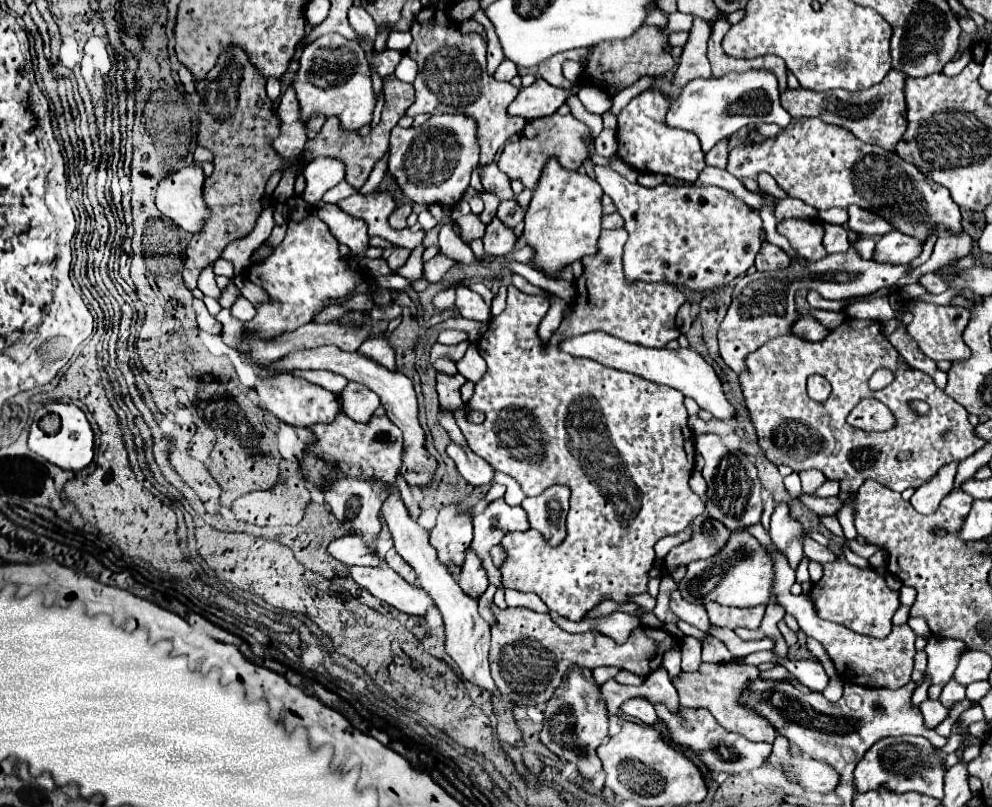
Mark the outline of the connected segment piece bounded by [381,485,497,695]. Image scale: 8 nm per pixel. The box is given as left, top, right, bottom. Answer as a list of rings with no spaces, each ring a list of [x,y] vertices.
[[[383,485],[385,493],[387,493],[387,501],[381,507],[381,517],[393,537],[395,543],[395,551],[415,569],[417,579],[421,581],[423,589],[433,597],[443,623],[445,623],[445,653],[457,663],[463,679],[471,681],[473,685],[487,689],[489,693],[497,693],[497,685],[491,677],[489,671],[489,663],[487,663],[487,655],[489,655],[489,641],[491,641],[491,631],[489,625],[479,617],[477,611],[477,601],[473,601],[471,597],[467,597],[461,587],[457,585],[457,581],[453,577],[449,577],[449,573],[445,571],[445,567],[437,561],[437,553],[435,549],[429,545],[429,533],[409,515],[407,507],[403,505],[397,487],[395,485]]]

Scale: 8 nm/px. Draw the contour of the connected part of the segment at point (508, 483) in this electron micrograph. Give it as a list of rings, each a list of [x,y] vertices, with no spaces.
[[[497,473],[497,483],[505,485],[506,492],[504,494],[504,499],[510,506],[520,505],[521,501],[525,499],[525,493],[521,491],[521,487],[517,485],[517,481],[513,481],[513,477],[505,475],[505,473]]]

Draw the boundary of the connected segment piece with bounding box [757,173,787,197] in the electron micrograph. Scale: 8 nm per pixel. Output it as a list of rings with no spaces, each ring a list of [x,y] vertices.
[[[759,173],[759,177],[757,177],[757,183],[759,183],[759,187],[763,189],[763,191],[767,191],[767,193],[771,193],[773,197],[779,197],[779,195],[787,195],[777,183],[775,183],[775,179],[769,175],[769,173]]]

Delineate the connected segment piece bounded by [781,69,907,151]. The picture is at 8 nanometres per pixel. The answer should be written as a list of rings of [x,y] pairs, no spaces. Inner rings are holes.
[[[891,69],[885,79],[871,87],[871,89],[863,89],[863,91],[843,91],[843,89],[833,89],[827,93],[813,93],[813,91],[805,91],[805,89],[787,89],[781,97],[781,105],[789,111],[789,115],[793,119],[807,119],[807,117],[819,117],[825,123],[833,123],[839,127],[845,127],[847,131],[851,131],[857,139],[871,143],[871,145],[879,145],[879,147],[887,147],[889,151],[893,151],[893,147],[897,145],[897,141],[903,137],[905,129],[907,129],[907,121],[905,121],[905,95],[903,95],[903,81],[907,75],[903,75],[901,71]]]

